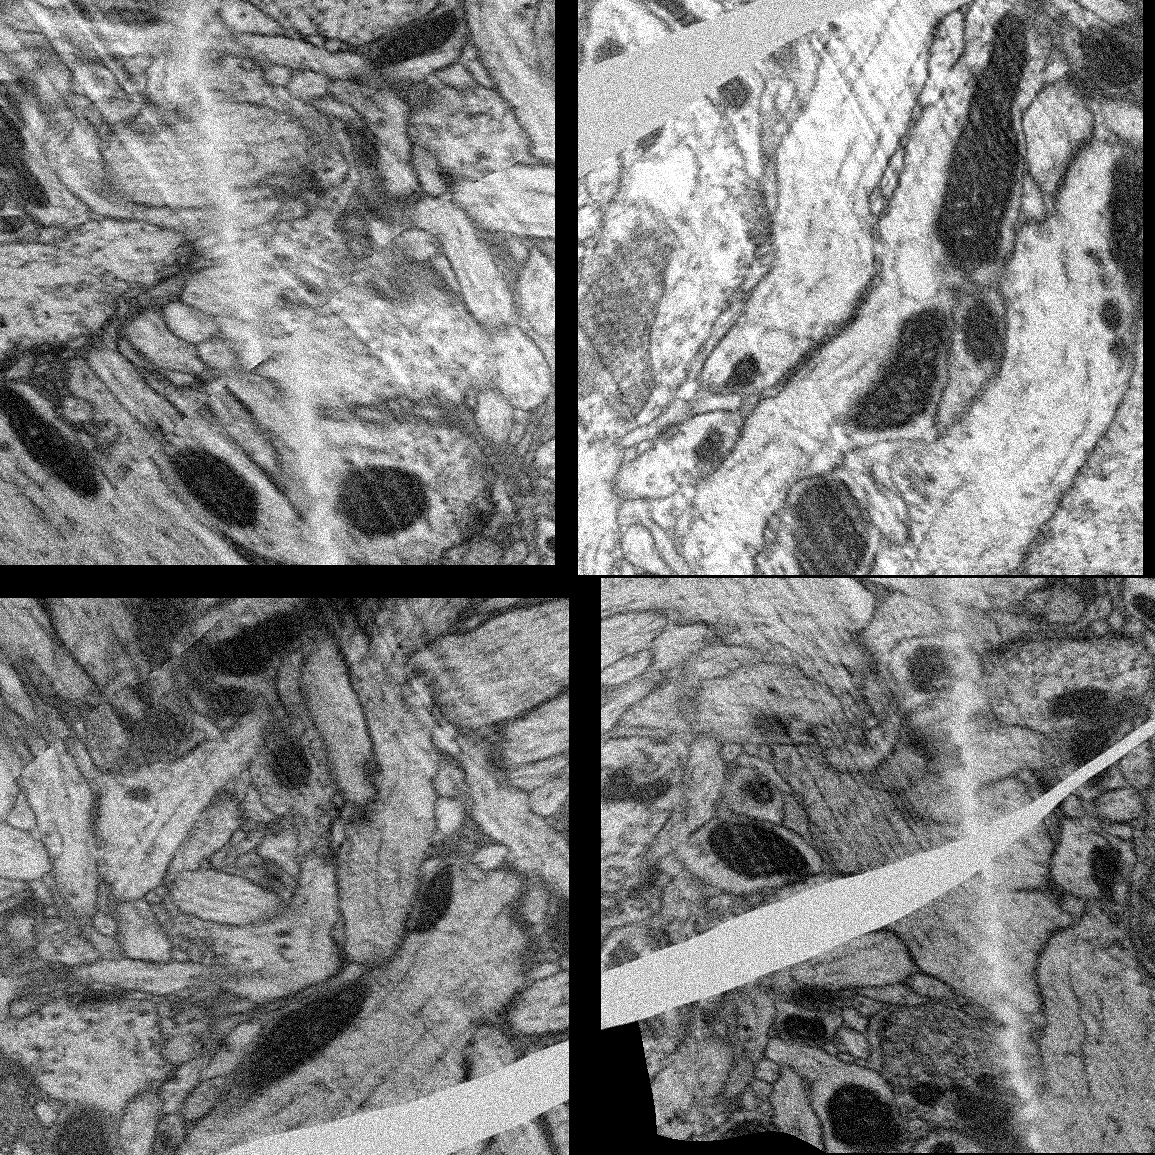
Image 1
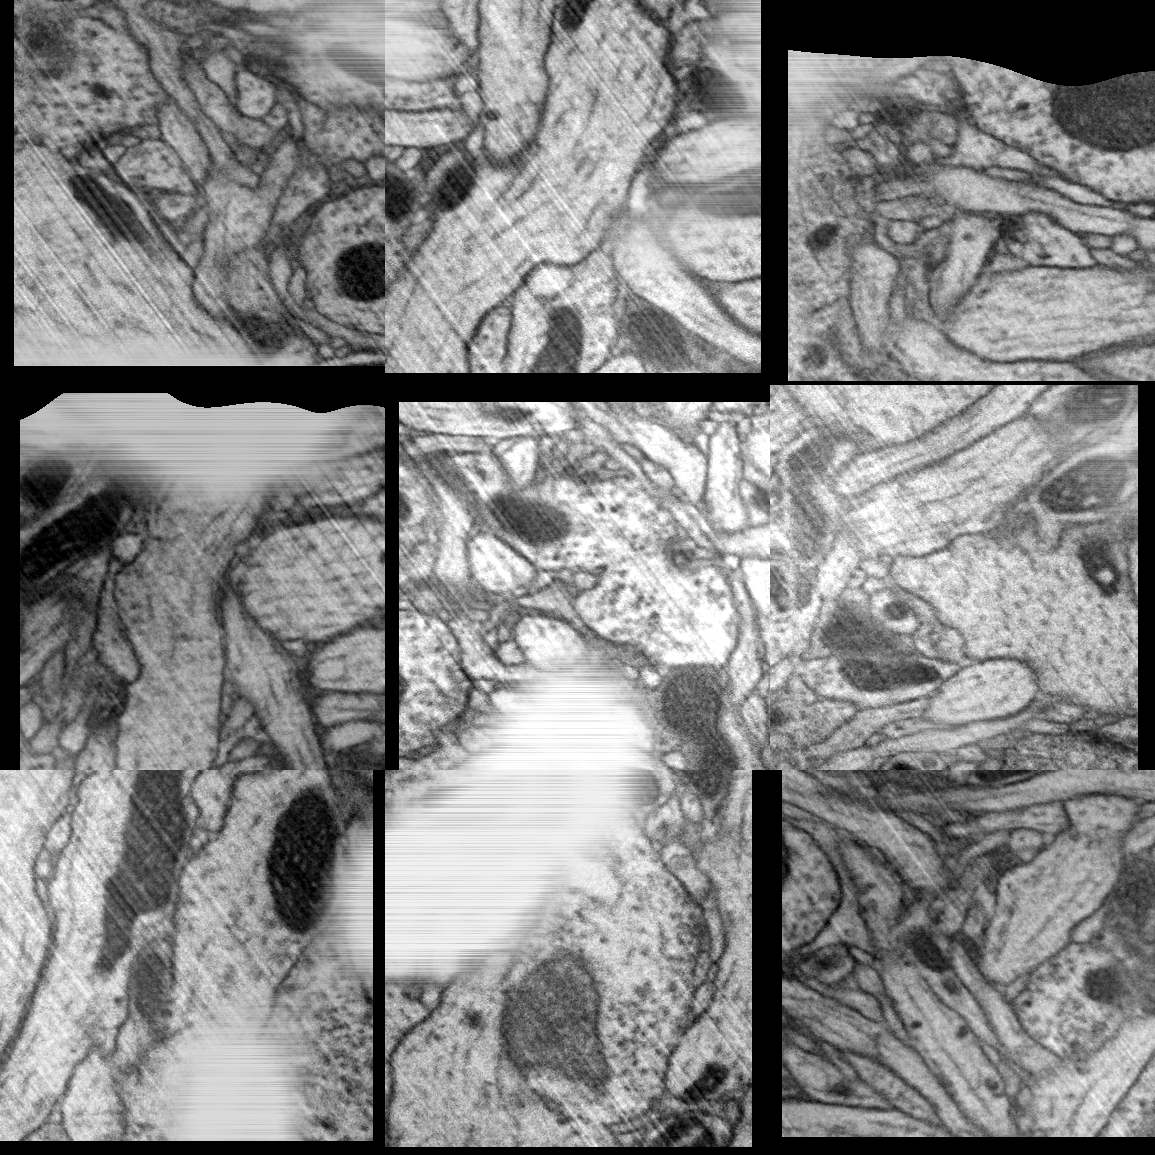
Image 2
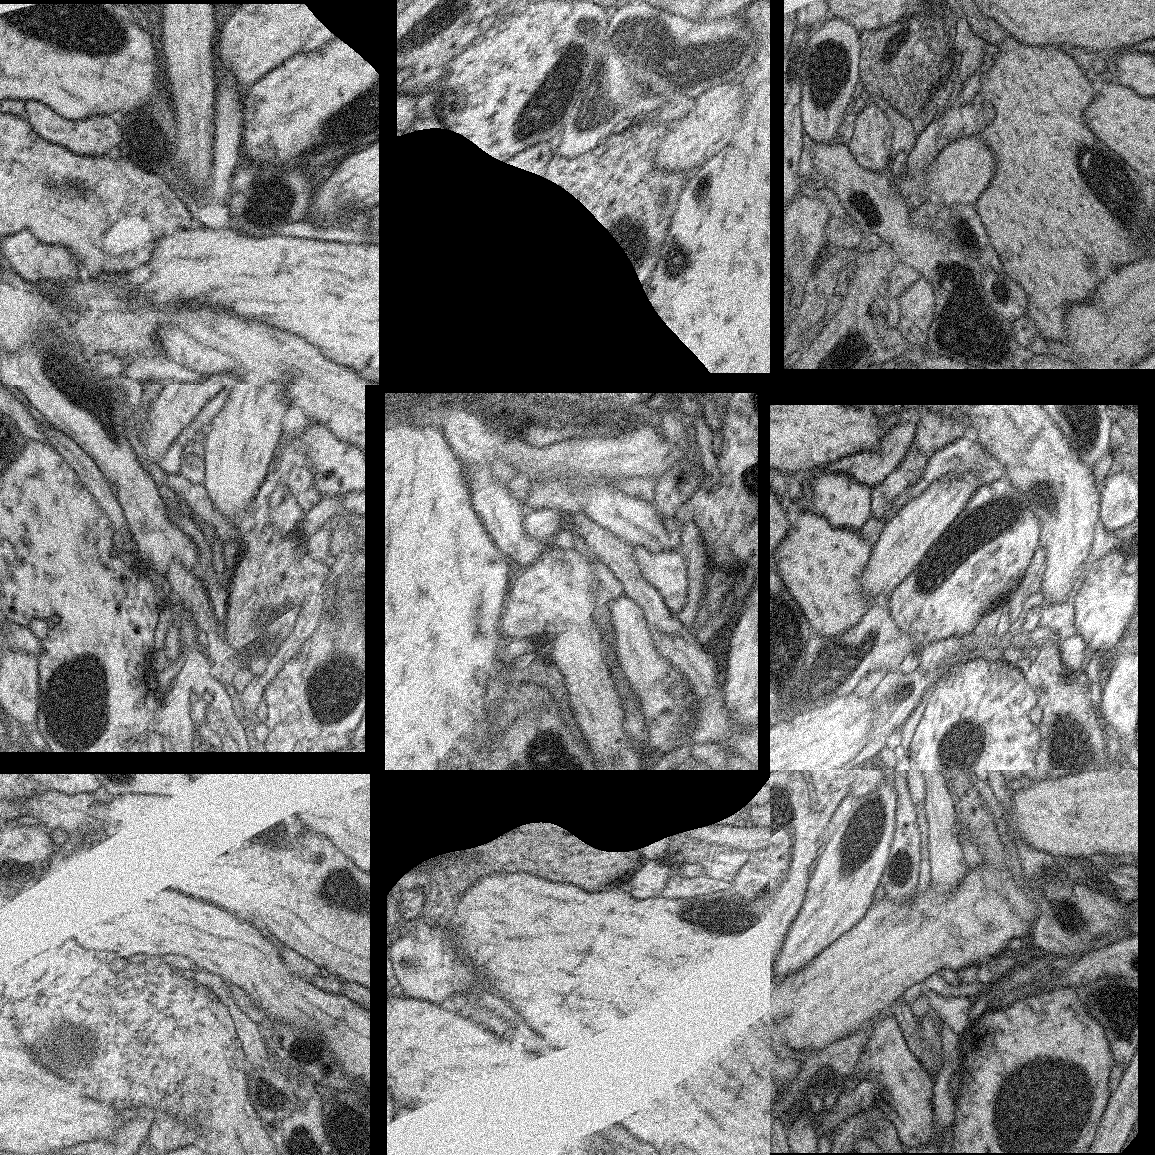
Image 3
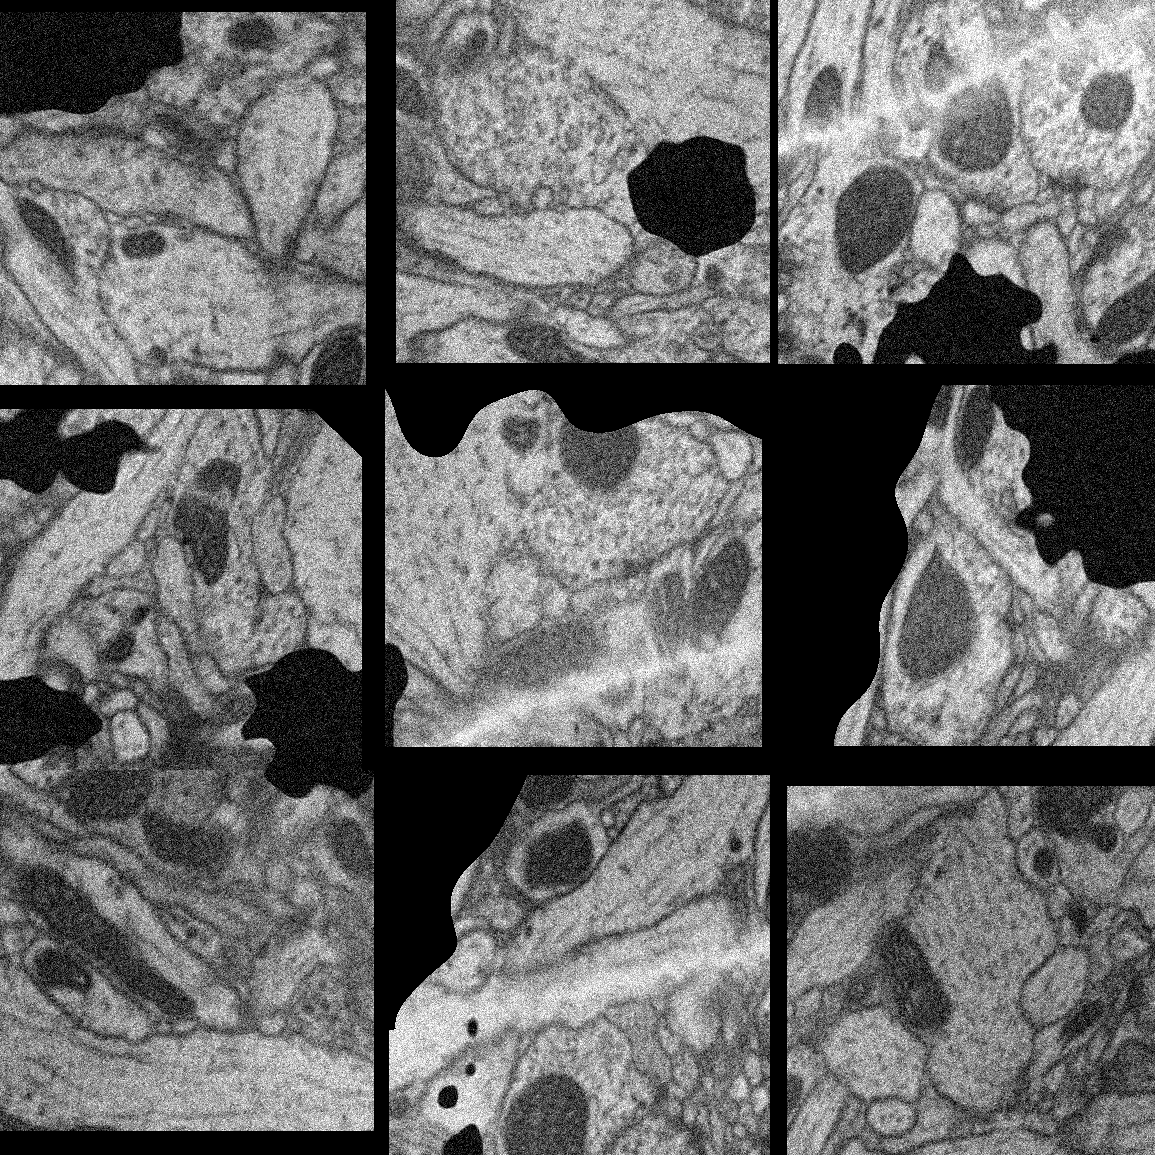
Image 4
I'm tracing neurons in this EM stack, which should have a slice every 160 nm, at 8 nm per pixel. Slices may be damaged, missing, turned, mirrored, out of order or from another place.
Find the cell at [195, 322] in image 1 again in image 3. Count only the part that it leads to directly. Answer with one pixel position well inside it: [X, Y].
[668, 571]

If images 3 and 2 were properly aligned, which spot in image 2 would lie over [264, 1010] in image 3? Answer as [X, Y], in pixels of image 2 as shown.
[739, 891]

